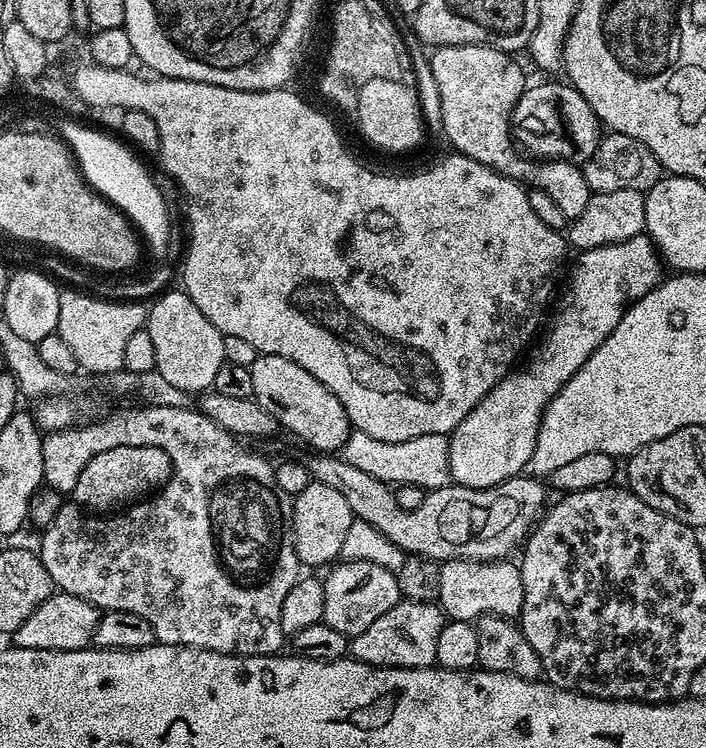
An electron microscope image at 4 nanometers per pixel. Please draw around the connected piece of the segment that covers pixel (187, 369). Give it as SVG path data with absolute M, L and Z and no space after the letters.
M168 290L157 295L148 308L146 327L154 342L158 374L162 374L166 381L179 390L191 394L200 394L211 389L214 374L218 374L218 366L225 362L225 335L216 329L210 318L206 318L206 314L202 314L202 310L198 310L198 306L194 306L187 292Z

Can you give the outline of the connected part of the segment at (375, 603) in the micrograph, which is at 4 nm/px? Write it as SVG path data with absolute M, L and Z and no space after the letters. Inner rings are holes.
M345 560L331 569L328 577L323 577L324 618L322 623L334 626L338 634L349 638L370 630L370 626L386 610L399 604L402 597L398 590L395 572L386 570L386 566L377 566L375 562ZM337 567L337 568L336 568ZM336 568L336 569L335 569Z

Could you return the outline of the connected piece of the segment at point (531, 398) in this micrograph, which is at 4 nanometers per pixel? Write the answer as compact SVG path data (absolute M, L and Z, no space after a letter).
M646 234L626 238L626 242L585 248L577 256L580 257L568 276L568 285L565 286L560 301L559 296L555 301L556 309L555 304L551 309L552 325L548 328L548 336L539 337L540 345L531 349L532 357L525 362L524 369L521 372L512 370L507 376L503 376L486 394L486 398L482 398L482 402L478 402L478 406L474 406L474 410L470 410L470 414L466 414L466 418L462 418L462 422L458 422L456 429L448 436L448 461L452 480L464 488L492 488L512 476L521 475L527 469L536 449L538 430L549 402L558 394L563 384L570 382L570 378L574 378L574 374L582 370L590 354L594 354L594 350L598 350L598 346L602 346L602 342L610 338L614 326L618 326L628 306L659 286L666 272L660 253Z

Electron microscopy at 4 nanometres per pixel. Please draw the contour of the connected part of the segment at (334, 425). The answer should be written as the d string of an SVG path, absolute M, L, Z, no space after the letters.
M263 354L257 355L251 370L254 399L274 416L284 432L293 432L320 454L336 454L343 449L350 431L346 410L342 402L338 402L338 398L334 398L334 394L310 374L310 370L302 370L302 366L290 362L290 358Z

